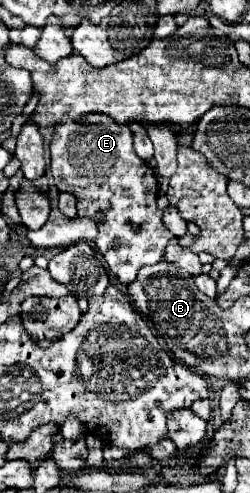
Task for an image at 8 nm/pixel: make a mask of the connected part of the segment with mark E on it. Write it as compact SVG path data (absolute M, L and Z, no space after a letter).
M90 113L82 121L64 117L54 127L50 155L56 187L78 199L78 217L90 217L98 225L94 245L118 281L128 285L142 267L162 261L170 239L156 207L158 181L150 165L136 155L128 125L118 125L102 113Z

